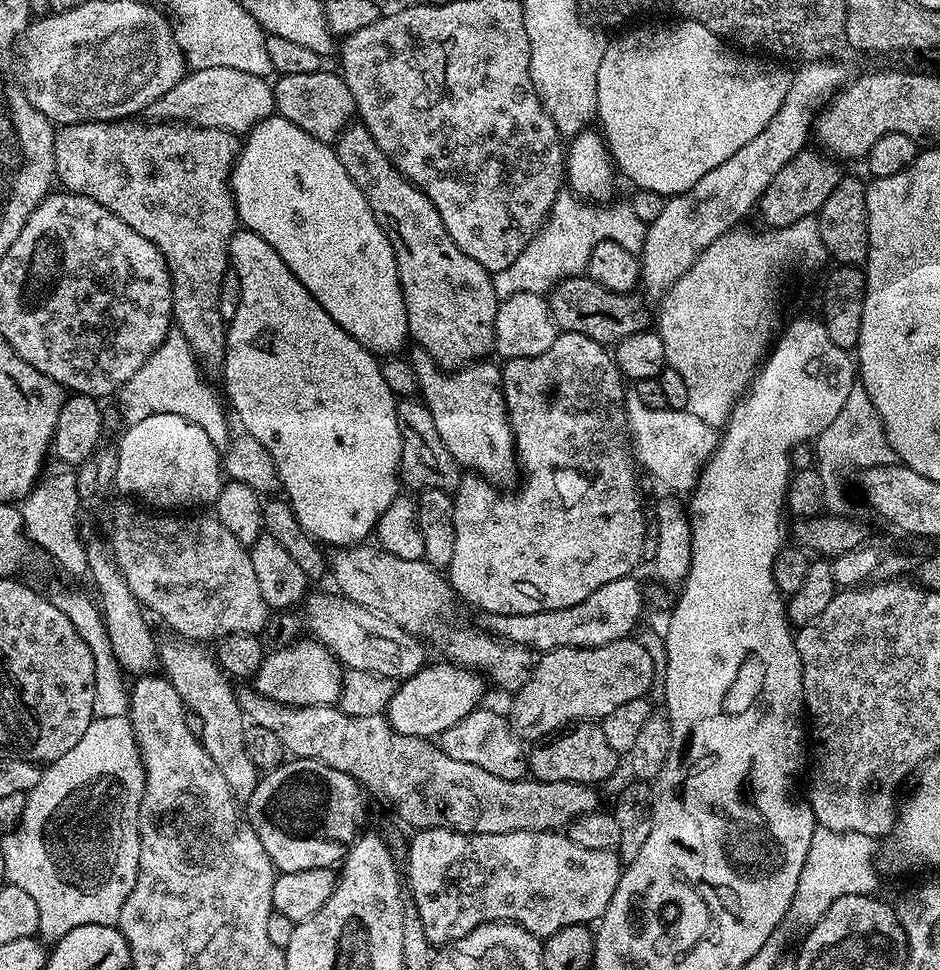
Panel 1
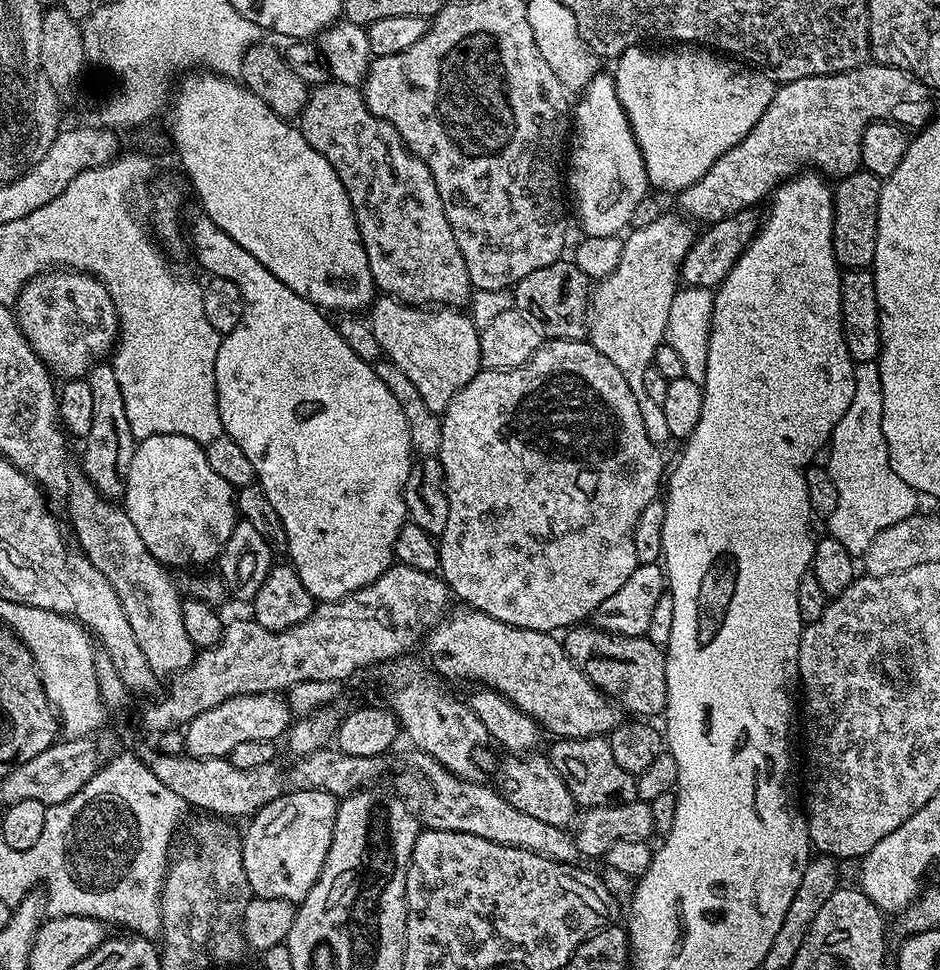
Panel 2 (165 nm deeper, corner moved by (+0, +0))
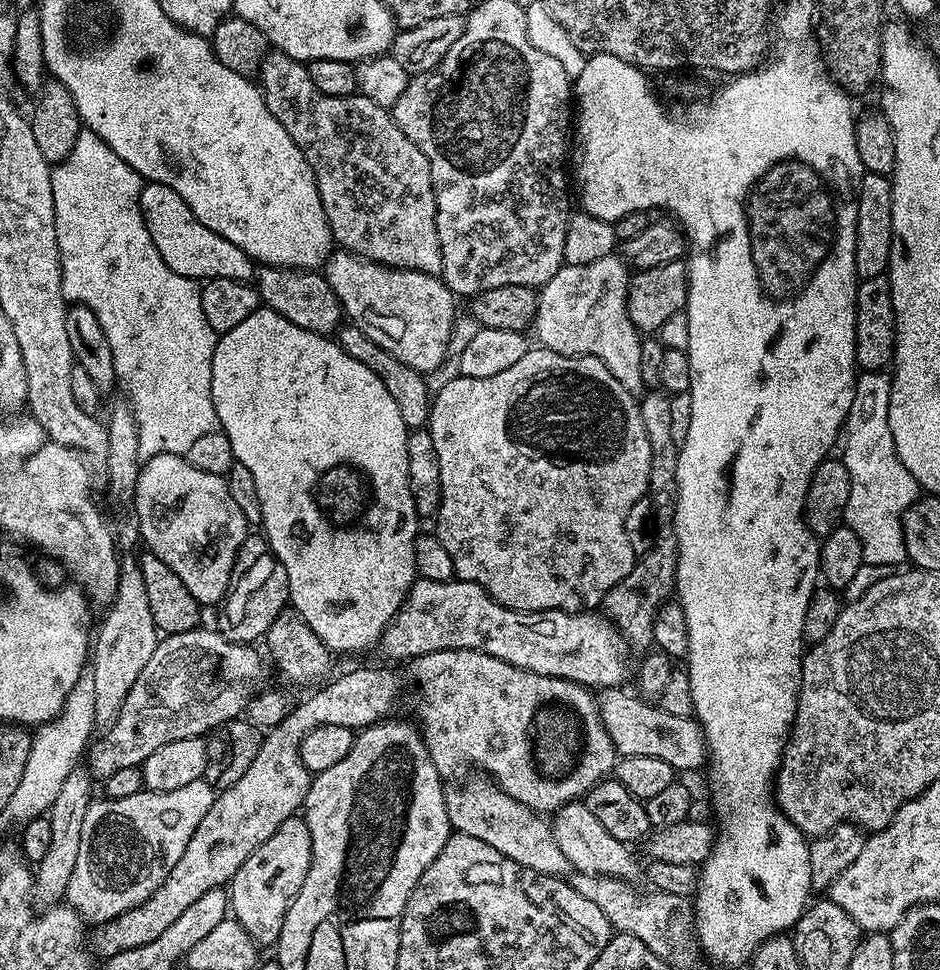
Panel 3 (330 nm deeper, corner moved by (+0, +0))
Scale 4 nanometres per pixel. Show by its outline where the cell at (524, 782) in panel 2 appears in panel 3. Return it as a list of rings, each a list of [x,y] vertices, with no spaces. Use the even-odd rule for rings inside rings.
[[[573,802],[562,805],[551,817],[550,823],[554,842],[558,842],[558,850],[566,854],[566,862],[576,872],[618,877],[629,882],[636,881],[639,874],[641,877],[642,868],[636,865],[636,860],[632,857],[633,849],[629,845],[618,842],[614,834],[609,834],[602,826],[602,822],[598,822],[598,818],[590,814],[587,803]]]

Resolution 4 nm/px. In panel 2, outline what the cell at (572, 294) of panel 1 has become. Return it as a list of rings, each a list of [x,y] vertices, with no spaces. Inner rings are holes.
[[[561,258],[534,274],[526,274],[511,289],[515,311],[535,324],[541,337],[548,340],[578,340],[590,324],[590,281],[575,262]]]

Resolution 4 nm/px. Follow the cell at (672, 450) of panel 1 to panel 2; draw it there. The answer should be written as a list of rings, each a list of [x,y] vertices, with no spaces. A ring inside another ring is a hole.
[[[662,214],[657,220],[650,222],[650,226],[632,228],[629,231],[629,236],[623,237],[622,258],[618,262],[614,274],[599,281],[591,289],[590,327],[586,332],[590,343],[602,354],[606,354],[606,358],[610,358],[610,362],[614,362],[614,366],[618,366],[618,370],[622,370],[622,378],[626,378],[630,392],[634,394],[638,404],[638,410],[641,411],[647,437],[657,444],[668,442],[670,434],[660,404],[654,403],[646,395],[646,390],[643,388],[643,373],[655,361],[656,351],[660,349],[660,345],[665,343],[664,331],[666,322],[670,318],[672,300],[678,291],[680,267],[694,239],[693,225],[687,219],[681,218],[679,215],[676,216]]]

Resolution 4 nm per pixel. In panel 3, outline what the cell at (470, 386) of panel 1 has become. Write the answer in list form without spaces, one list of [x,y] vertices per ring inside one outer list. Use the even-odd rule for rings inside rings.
[[[333,250],[328,255],[327,262],[322,265],[322,275],[330,282],[334,294],[338,294],[343,315],[358,330],[362,330],[370,342],[382,346],[386,354],[398,358],[398,362],[406,362],[406,366],[421,374],[435,372],[448,359],[450,330],[454,330],[458,315],[458,298],[446,287],[440,276],[409,268],[387,268],[385,264],[375,264],[372,260],[343,250]]]

